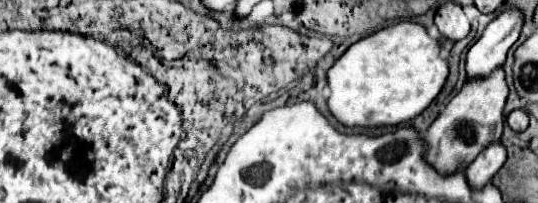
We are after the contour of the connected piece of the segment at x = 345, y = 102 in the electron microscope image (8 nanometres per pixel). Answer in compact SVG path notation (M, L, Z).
M401 21L397 25L385 27L357 43L353 43L327 71L329 79L329 111L333 117L345 125L345 127L365 127L365 129L377 129L377 127L397 127L405 121L415 119L419 113L423 113L429 103L439 95L445 79L449 75L447 61L439 57L439 43L431 39L425 31L425 27L409 21Z

